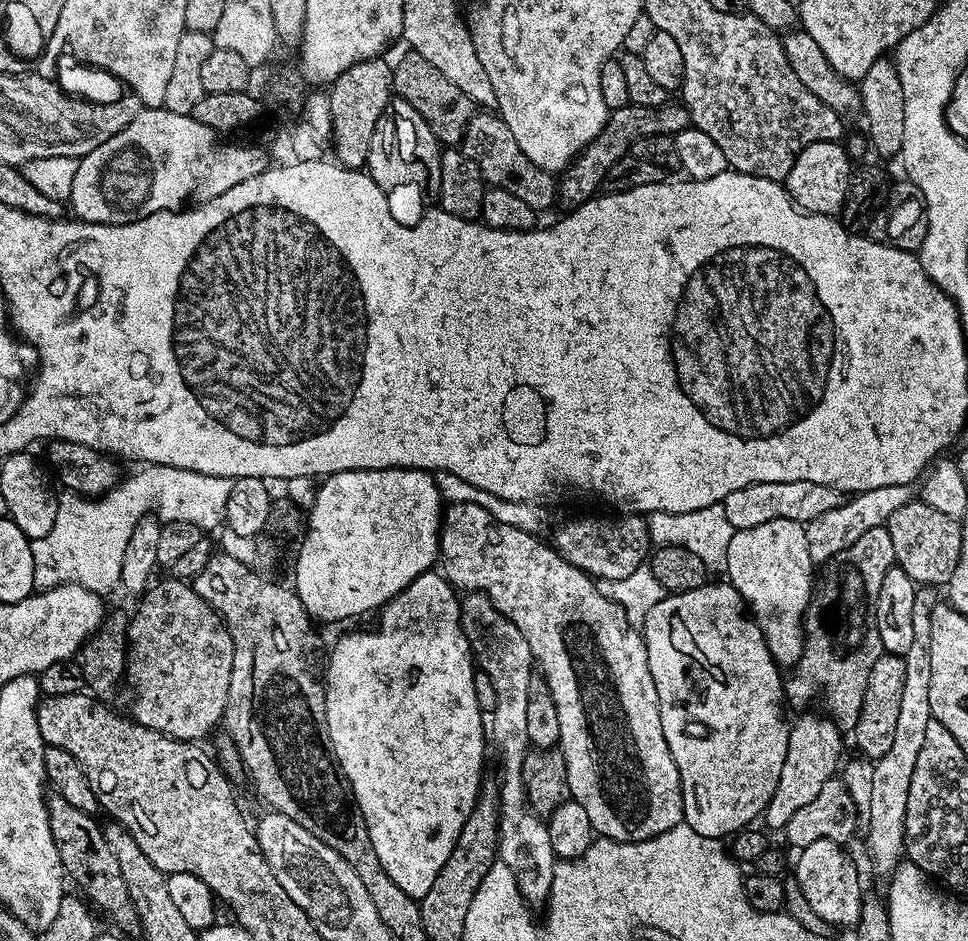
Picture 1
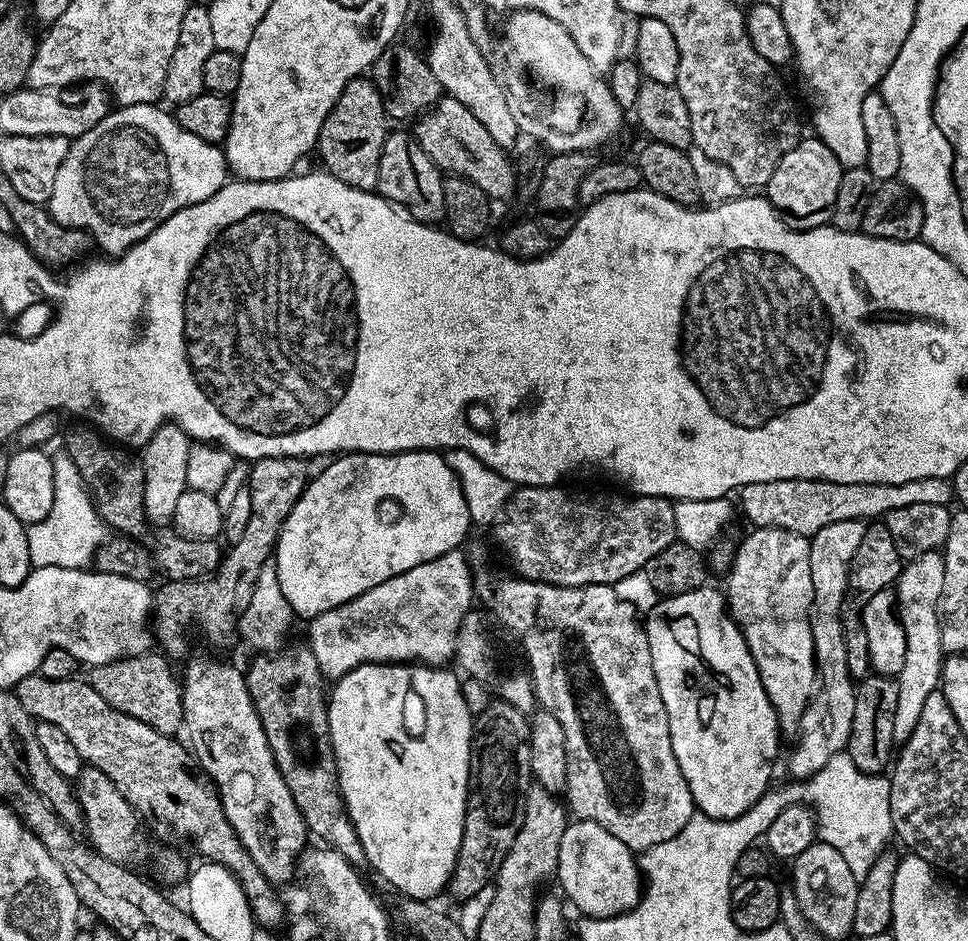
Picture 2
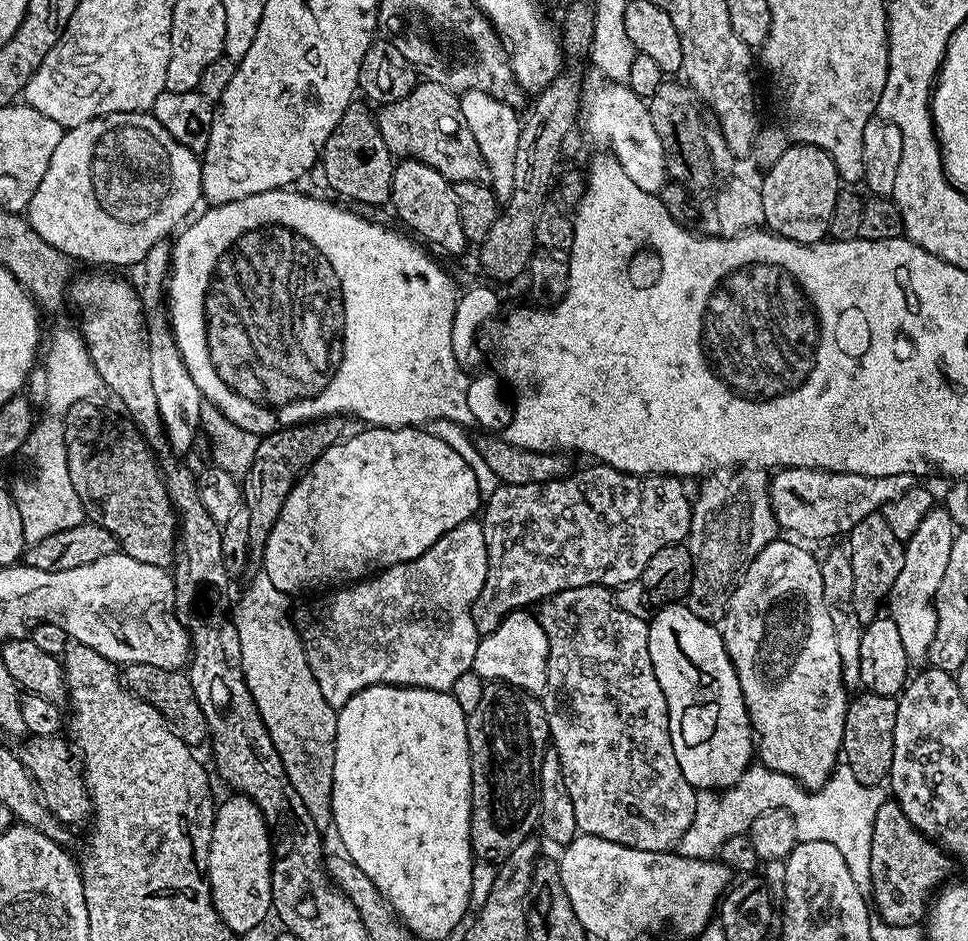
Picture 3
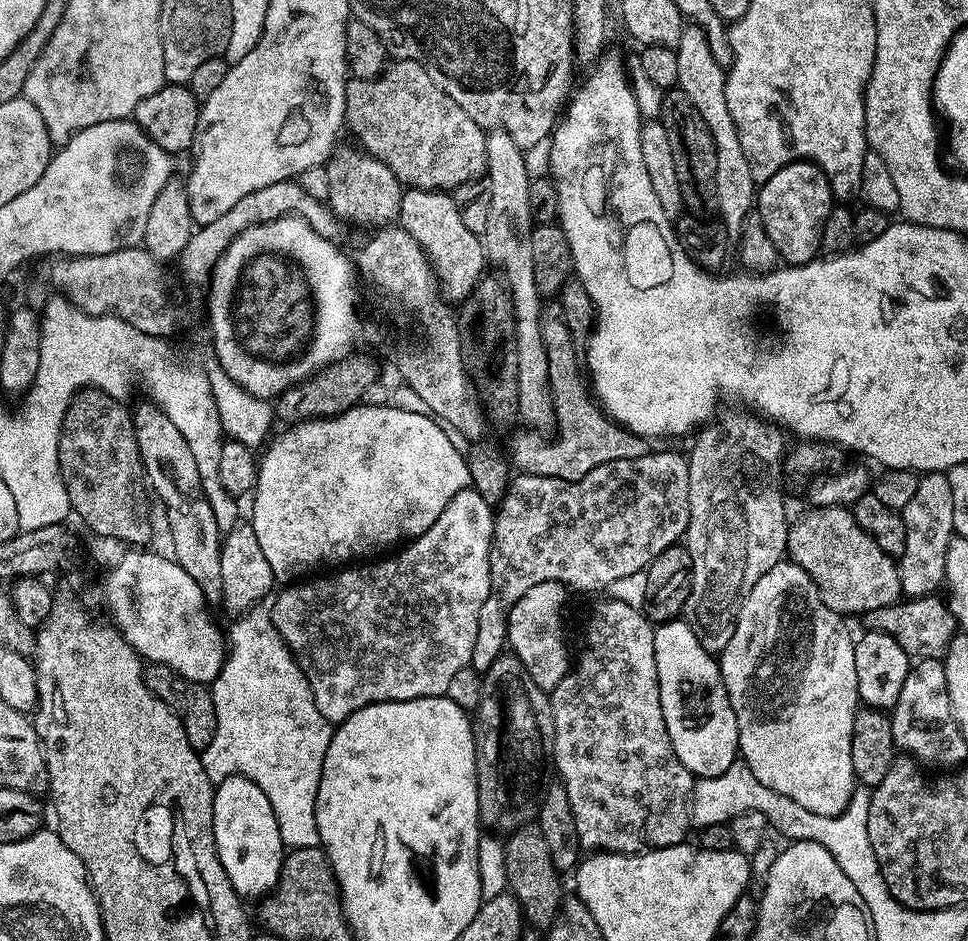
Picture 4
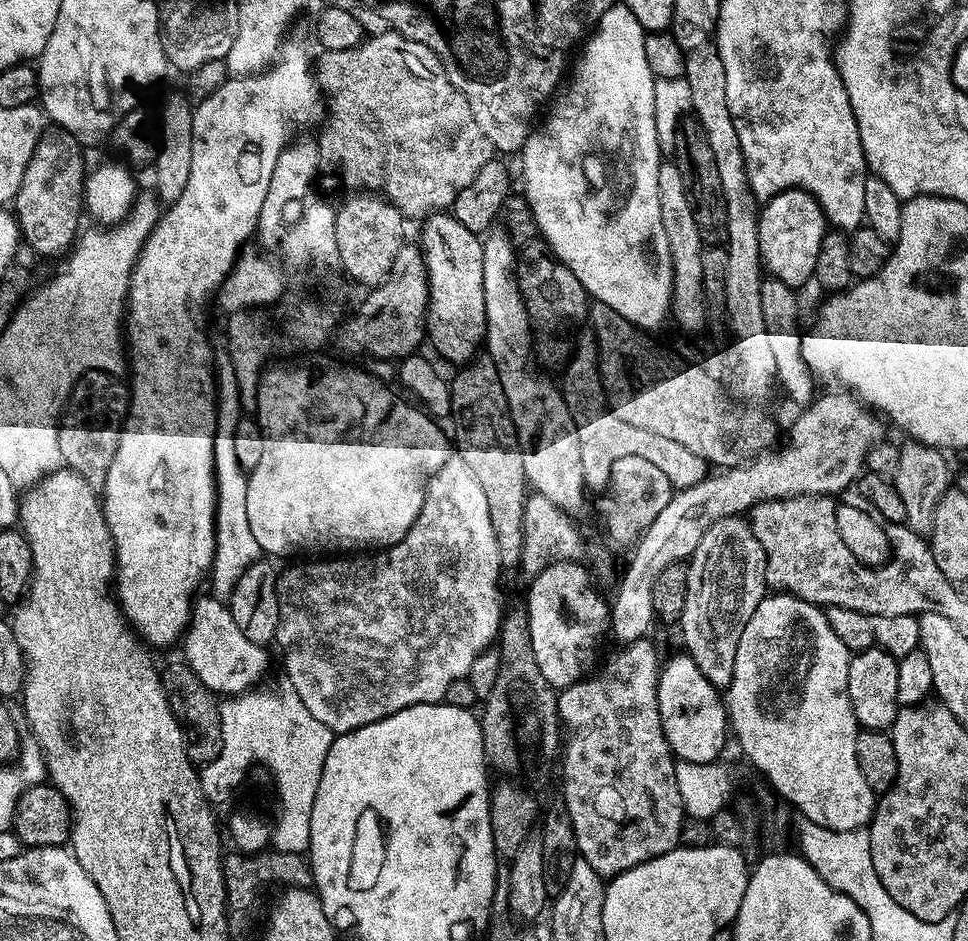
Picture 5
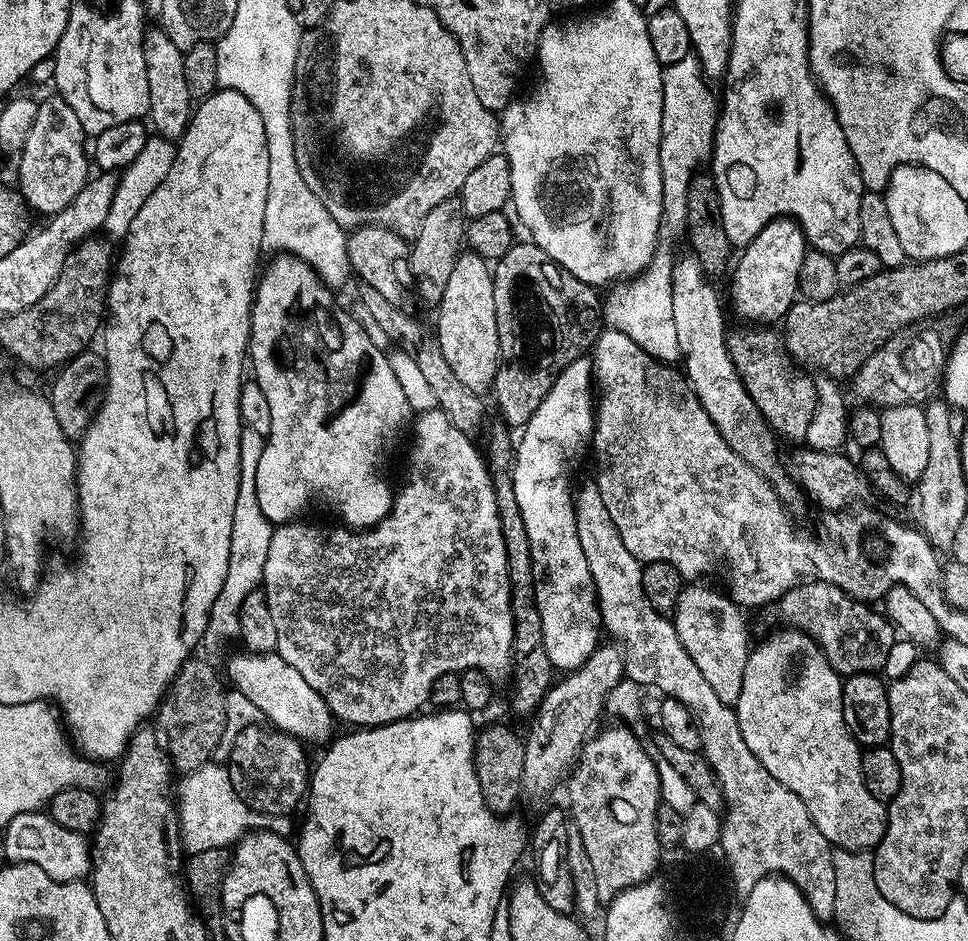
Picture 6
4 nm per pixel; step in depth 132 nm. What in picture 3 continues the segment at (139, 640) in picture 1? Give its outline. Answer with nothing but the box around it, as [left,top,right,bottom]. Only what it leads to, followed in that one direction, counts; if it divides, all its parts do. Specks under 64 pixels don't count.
[242,415,344,561]

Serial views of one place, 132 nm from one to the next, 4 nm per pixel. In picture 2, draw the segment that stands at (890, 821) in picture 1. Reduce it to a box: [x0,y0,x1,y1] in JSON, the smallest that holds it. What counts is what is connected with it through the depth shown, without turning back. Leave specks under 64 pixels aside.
[894,552,946,746]

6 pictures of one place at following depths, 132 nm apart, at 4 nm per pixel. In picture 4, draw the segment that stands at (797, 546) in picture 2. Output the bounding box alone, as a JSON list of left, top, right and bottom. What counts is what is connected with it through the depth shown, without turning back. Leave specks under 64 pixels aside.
[718,558,860,816]

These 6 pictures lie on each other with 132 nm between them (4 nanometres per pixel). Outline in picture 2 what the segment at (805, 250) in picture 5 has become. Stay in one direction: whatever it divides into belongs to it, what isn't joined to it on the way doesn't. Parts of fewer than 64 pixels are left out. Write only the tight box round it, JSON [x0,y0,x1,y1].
[766,138,844,232]

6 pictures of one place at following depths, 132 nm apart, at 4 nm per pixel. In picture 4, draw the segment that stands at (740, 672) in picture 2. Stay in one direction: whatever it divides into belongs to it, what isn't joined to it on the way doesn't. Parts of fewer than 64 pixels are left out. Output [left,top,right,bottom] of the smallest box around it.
[654,618,740,778]

